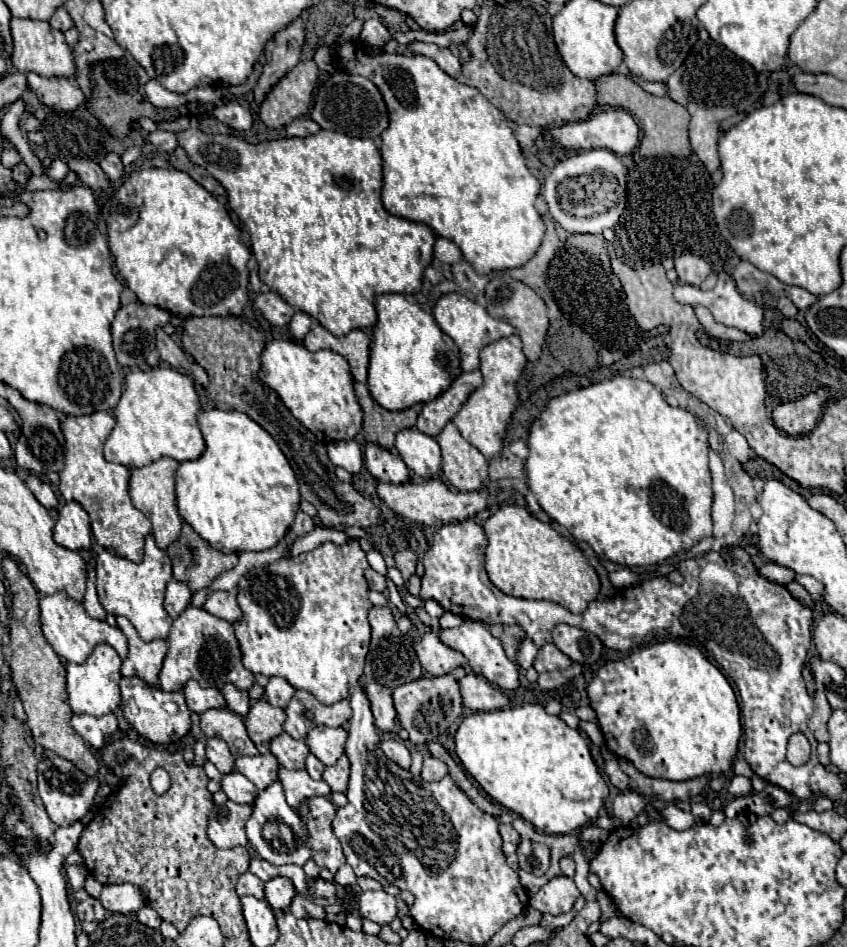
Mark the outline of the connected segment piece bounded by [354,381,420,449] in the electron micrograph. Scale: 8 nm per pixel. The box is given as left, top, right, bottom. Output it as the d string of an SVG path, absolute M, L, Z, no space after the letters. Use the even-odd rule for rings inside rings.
M354 383L354 391L358 397L358 403L364 411L364 439L382 445L384 449L392 449L394 447L394 437L400 429L406 427L414 427L416 425L416 417L420 413L420 405L412 405L410 409L404 411L388 411L384 407L380 407L372 397L370 391L364 383Z

